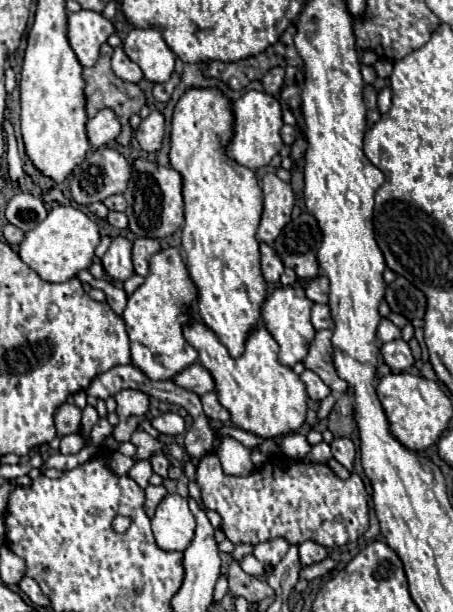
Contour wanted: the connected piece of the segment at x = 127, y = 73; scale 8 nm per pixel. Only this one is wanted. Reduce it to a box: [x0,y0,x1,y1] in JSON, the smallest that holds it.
[111,48,143,84]

